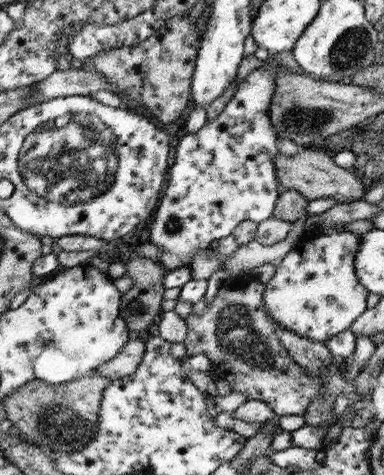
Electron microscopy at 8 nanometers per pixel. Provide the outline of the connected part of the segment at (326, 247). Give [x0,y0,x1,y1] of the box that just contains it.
[264,224,368,342]

